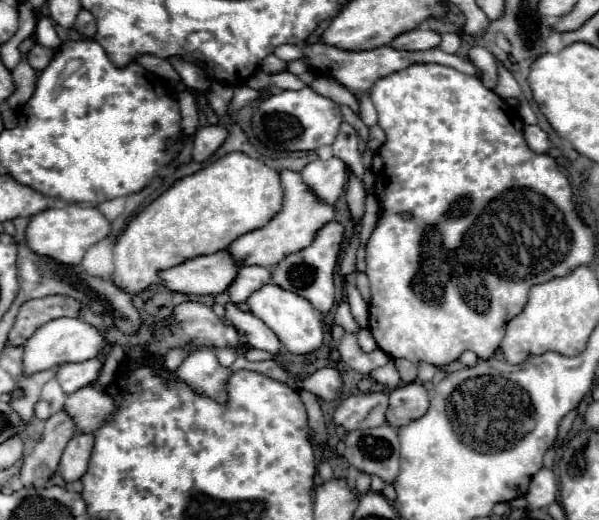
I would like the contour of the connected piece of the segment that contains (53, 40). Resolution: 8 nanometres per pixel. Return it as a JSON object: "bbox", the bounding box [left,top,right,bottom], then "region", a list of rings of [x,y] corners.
{"bbox":[35,17,61,49],"region":[[[39,17],[37,29],[35,29],[35,39],[37,39],[37,43],[41,43],[45,47],[51,47],[51,49],[61,45],[61,39],[57,37],[53,21],[49,17]]]}

